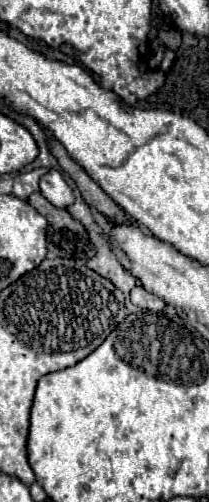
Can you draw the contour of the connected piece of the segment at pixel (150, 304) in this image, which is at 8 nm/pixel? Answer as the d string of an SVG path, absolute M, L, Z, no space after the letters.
M135 286L131 290L131 302L139 308L145 308L145 310L153 310L153 312L159 312L165 308L165 302L153 294L149 294L143 286Z

